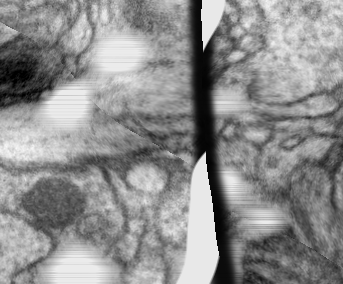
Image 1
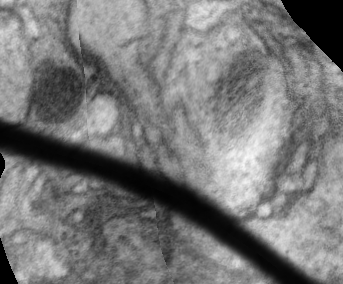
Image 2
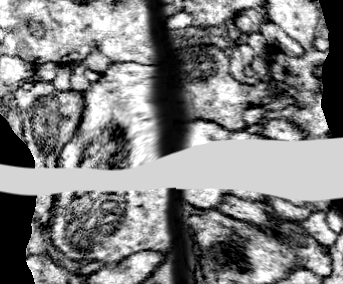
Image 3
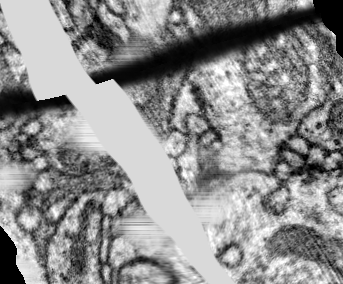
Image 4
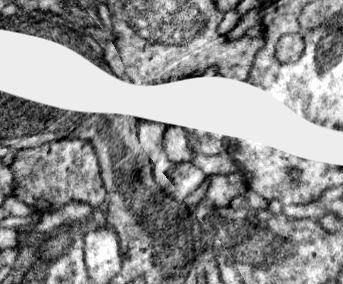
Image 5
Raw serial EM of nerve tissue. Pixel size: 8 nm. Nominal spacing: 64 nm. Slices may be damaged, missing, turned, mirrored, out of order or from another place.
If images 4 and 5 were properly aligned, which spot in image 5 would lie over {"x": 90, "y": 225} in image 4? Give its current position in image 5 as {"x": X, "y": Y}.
{"x": 228, "y": 222}

